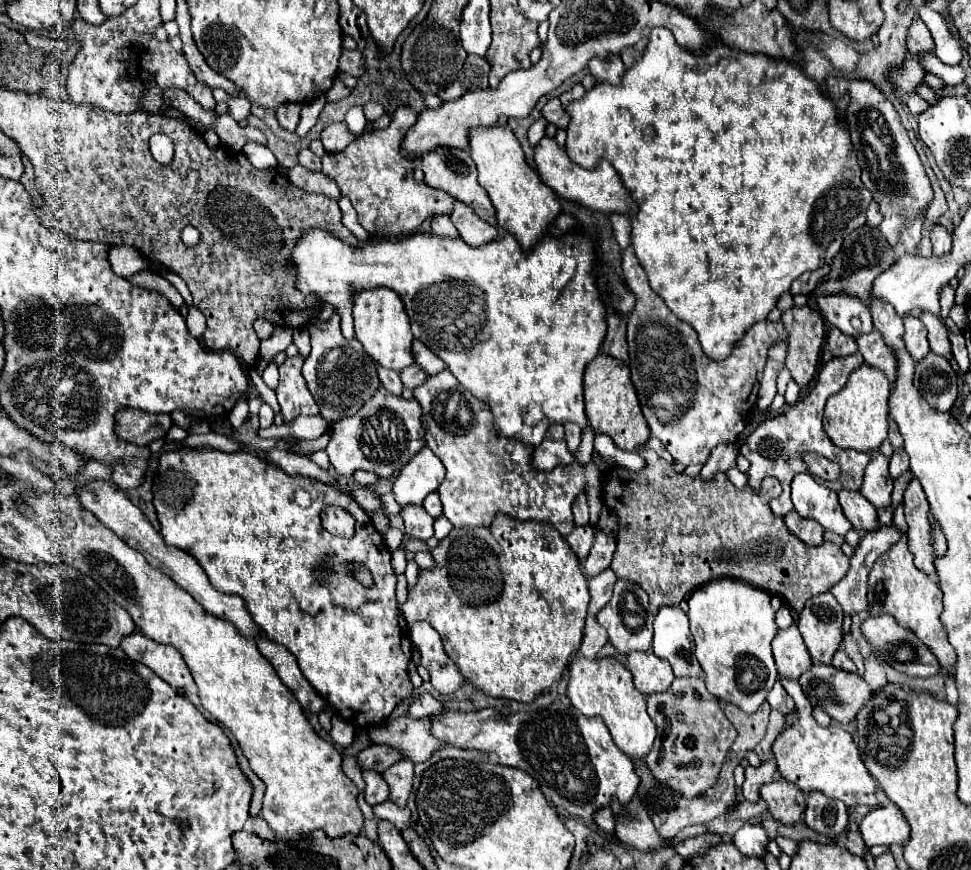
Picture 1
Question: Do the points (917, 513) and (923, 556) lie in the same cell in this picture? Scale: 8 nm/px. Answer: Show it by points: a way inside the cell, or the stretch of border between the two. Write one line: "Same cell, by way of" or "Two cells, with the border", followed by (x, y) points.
Same cell, by way of (916, 535)

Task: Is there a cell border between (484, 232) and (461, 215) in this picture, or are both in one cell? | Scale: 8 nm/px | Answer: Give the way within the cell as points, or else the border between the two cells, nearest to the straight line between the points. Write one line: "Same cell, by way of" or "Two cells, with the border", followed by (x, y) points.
Same cell, by way of (471, 229)

